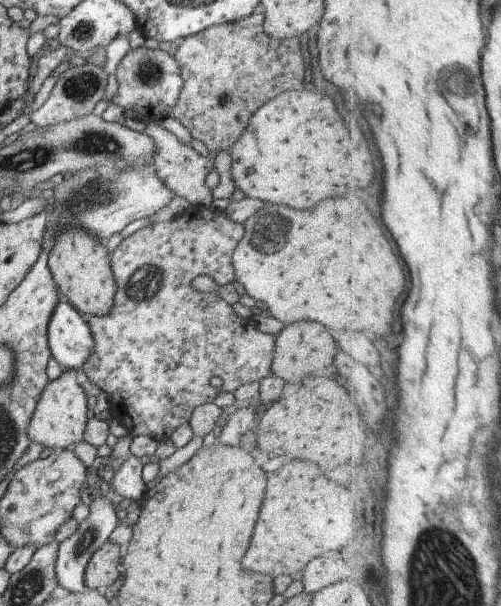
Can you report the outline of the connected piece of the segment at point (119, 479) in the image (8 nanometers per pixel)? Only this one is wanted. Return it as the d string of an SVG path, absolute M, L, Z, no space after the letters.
M130 454L129 457L122 459L120 467L112 473L112 482L115 496L121 498L127 494L140 492L144 487L143 463L139 458Z

